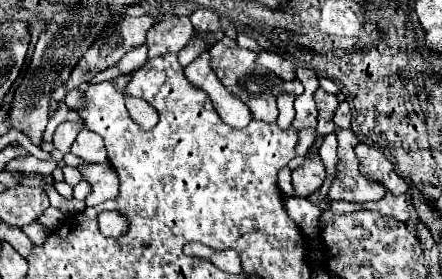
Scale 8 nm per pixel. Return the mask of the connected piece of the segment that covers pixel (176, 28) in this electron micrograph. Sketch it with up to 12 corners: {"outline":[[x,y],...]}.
{"outline":[[188,17],[148,31],[148,59],[178,53],[194,33]]}

